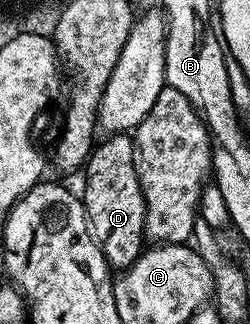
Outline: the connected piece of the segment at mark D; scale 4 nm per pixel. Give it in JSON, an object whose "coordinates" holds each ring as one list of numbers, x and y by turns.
{"coordinates":[[127,133,113,134,95,147,83,167,82,201,91,230,113,271,123,272,137,262,146,246,144,221,146,204,136,171,136,143]]}

